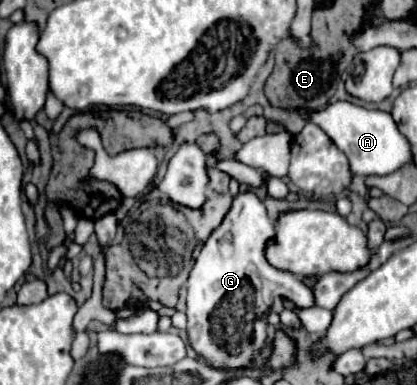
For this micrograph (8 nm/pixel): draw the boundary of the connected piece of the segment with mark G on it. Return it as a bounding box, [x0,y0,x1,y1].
[187,190,315,368]

